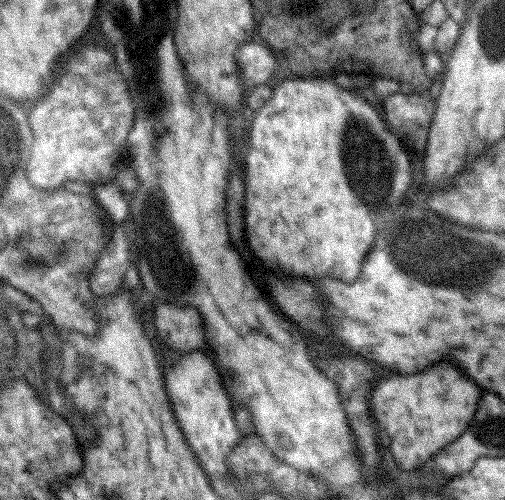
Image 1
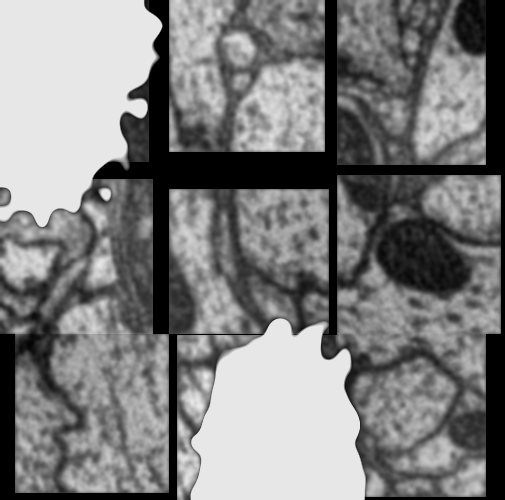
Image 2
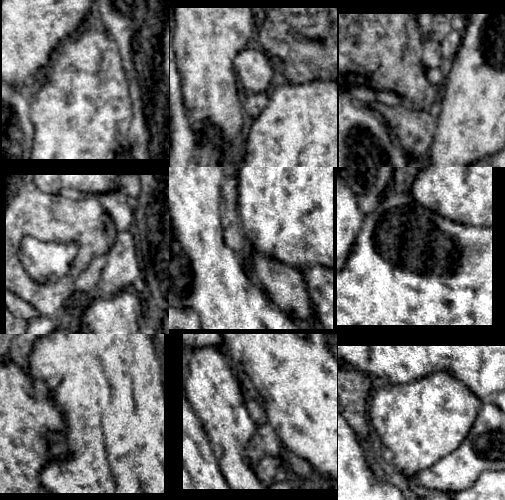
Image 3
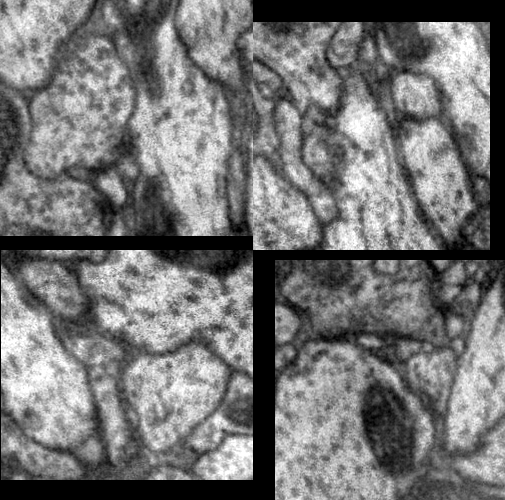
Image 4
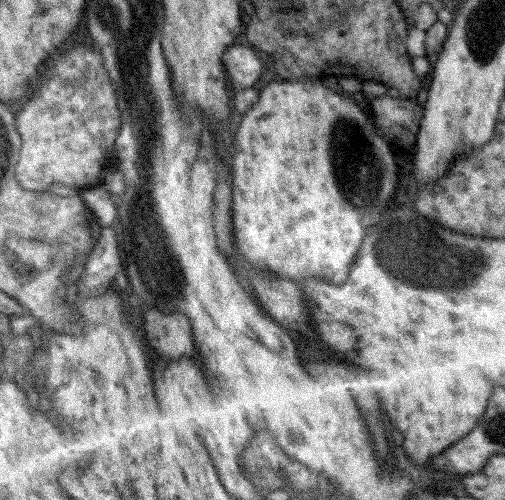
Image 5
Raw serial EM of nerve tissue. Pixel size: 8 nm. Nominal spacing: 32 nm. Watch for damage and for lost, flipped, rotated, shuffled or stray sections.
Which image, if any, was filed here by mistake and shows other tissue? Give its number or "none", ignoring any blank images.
none

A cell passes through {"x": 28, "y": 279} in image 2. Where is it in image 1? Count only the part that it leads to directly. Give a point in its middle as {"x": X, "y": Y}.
{"x": 41, "y": 253}

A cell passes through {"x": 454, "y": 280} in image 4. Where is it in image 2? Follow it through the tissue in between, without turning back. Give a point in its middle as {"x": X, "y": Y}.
{"x": 420, "y": 10}

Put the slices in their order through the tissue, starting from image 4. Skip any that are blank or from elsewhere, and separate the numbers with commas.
4, 1, 5, 3, 2

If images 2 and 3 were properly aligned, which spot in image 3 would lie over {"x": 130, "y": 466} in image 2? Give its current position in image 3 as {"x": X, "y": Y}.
{"x": 110, "y": 465}

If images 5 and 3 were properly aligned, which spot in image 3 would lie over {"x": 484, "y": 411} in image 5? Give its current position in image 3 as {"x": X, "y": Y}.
{"x": 473, "y": 427}

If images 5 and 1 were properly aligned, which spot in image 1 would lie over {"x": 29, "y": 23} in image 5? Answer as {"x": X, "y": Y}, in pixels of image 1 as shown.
{"x": 41, "y": 20}

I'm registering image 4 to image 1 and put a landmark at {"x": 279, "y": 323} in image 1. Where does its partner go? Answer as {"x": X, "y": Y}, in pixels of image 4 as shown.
{"x": 27, "y": 302}

